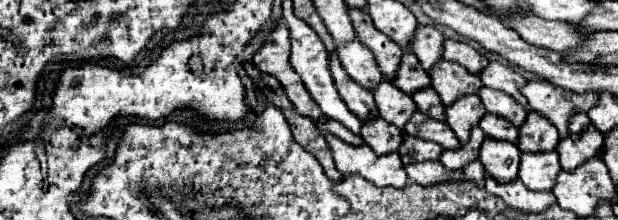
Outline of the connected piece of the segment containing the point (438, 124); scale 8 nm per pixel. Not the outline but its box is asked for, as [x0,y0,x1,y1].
[404,111,460,149]

